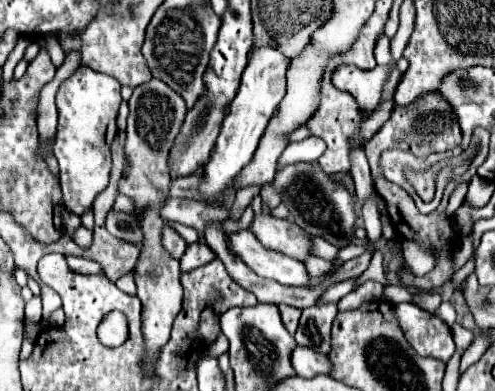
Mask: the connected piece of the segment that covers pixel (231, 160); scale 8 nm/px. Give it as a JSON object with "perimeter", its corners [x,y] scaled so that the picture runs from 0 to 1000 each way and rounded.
{"perimeter":[[[523,123],[507,138],[507,153],[491,184],[487,220],[479,230],[479,246],[463,266],[463,286],[451,307],[438,368],[426,389],[426,404],[410,419],[410,455],[402,465],[398,496],[410,512],[426,512],[471,465],[471,455],[507,414],[523,353],[531,348],[552,286],[560,281],[560,266],[576,246],[576,184],[584,174],[584,159],[568,143],[568,133],[552,123]]]}

